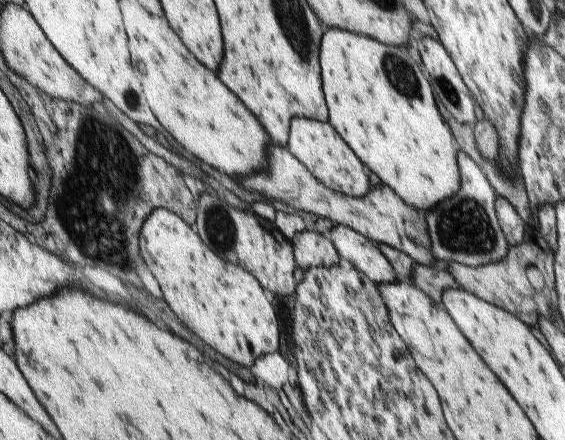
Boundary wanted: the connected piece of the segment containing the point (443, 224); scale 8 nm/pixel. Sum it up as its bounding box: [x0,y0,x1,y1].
[428,150,509,267]

